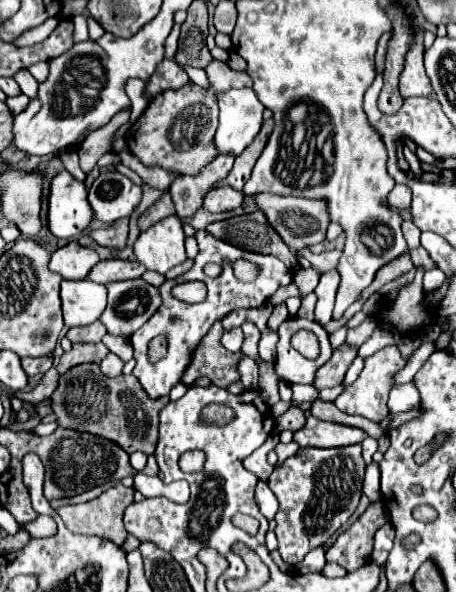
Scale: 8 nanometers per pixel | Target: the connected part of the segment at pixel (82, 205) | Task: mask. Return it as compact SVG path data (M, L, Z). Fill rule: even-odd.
M68 171L54 175L48 195L48 231L58 239L78 237L92 219L84 183L76 181Z

